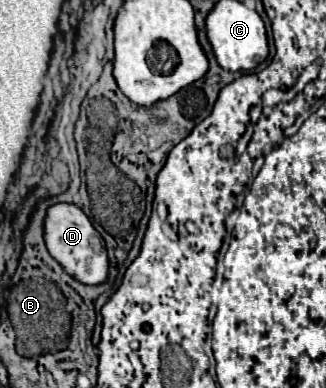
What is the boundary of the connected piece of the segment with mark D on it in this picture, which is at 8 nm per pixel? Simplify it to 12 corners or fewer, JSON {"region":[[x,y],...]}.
{"region":[[56,204],[44,222],[52,258],[72,278],[98,286],[108,252],[90,218]]}

